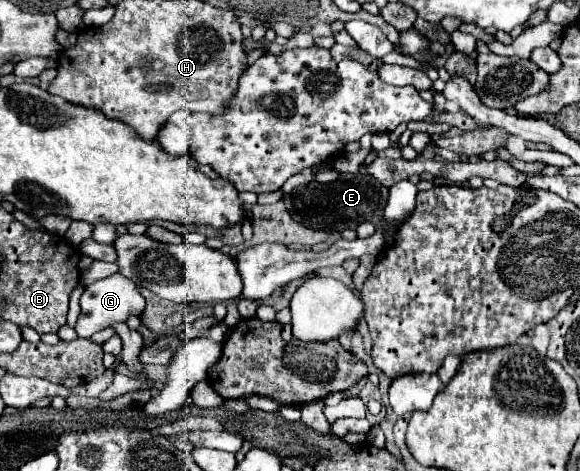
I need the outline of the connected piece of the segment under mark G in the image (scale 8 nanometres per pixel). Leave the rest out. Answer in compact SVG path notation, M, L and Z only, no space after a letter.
M113 274L111 278L103 278L85 288L81 296L81 318L77 320L75 330L79 338L91 338L95 332L109 328L115 322L127 322L129 316L141 316L143 308L145 308L145 298L139 294L137 286L129 278Z

